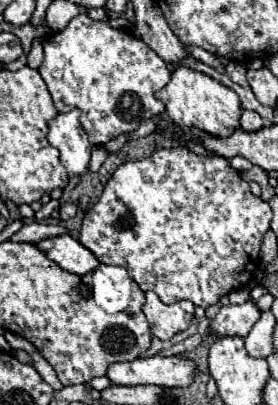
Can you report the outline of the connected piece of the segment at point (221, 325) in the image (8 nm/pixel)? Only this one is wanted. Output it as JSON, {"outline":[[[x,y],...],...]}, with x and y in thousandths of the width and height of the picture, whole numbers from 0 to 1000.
{"outline":[[[910,741],[881,751],[824,751],[788,765],[759,795],[759,825],[781,830],[888,830],[903,805],[932,790],[939,765]]]}

